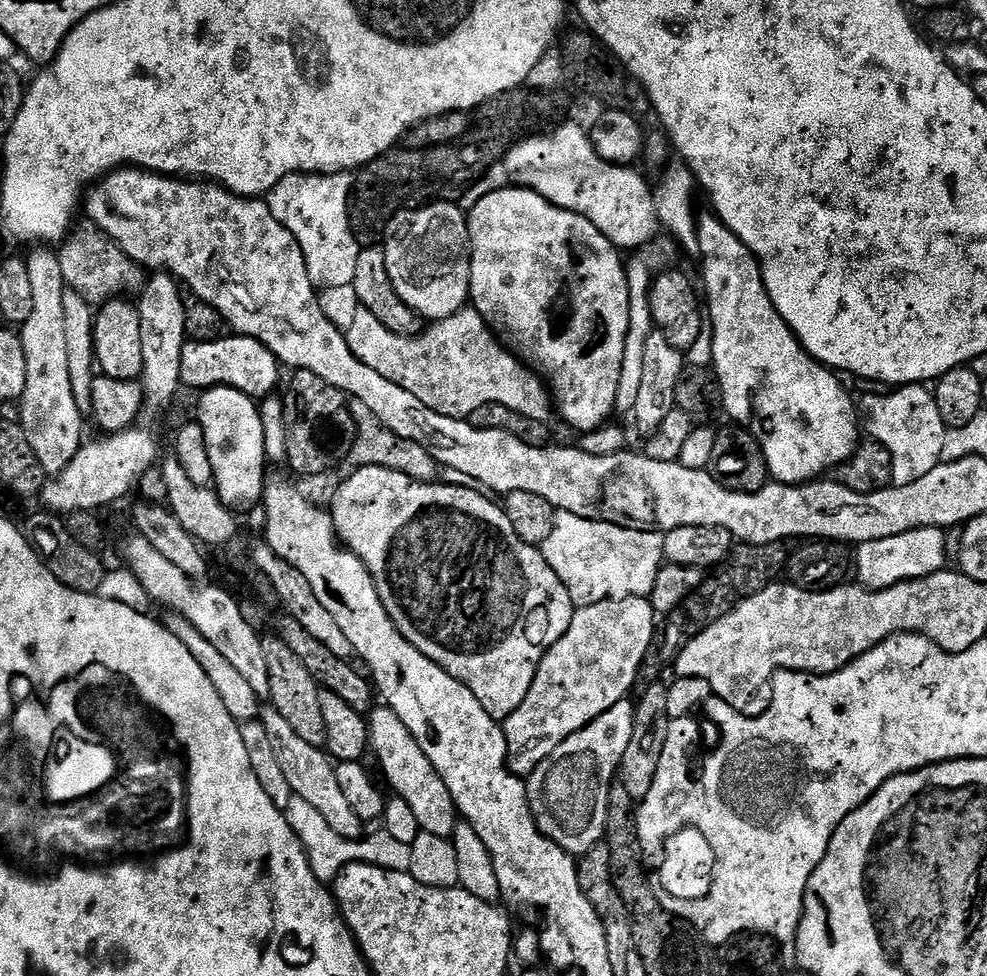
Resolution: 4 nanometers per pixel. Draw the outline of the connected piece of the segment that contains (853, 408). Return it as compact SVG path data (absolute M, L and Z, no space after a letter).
M715 214L709 216L701 215L696 221L697 240L700 243L700 255L702 263L704 262L704 288L702 284L702 294L706 299L706 305L710 310L711 320L713 322L713 358L714 375L720 381L720 394L722 397L722 408L728 412L729 421L735 422L739 427L747 428L748 433L753 436L762 446L762 454L768 463L769 477L777 484L806 484L809 480L823 477L831 470L839 469L840 465L845 464L854 454L856 445L861 443L862 428L858 423L858 404L850 393L844 389L844 384L839 375L827 364L821 364L819 360L815 360L806 349L800 345L799 340L790 330L790 326L778 314L778 310L774 306L774 302L770 302L770 294L764 285L764 279L760 273L760 261L756 259L756 255L751 252L746 245L738 238L738 234L734 234L725 226L720 217Z

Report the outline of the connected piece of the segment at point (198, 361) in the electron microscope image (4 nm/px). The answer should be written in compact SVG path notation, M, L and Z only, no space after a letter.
M228 334L219 340L194 340L184 345L180 383L186 389L236 388L242 394L263 398L277 391L282 365L262 342L249 336Z

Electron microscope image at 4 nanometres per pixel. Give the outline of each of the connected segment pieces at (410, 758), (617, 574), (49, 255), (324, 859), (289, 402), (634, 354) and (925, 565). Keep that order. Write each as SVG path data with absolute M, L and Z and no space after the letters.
M387 706L373 707L367 717L368 739L371 751L376 752L380 764L384 767L384 776L388 784L393 788L395 795L410 806L414 818L418 818L418 826L421 832L426 834L438 834L439 836L451 837L458 823L458 813L454 798L450 798L450 790L446 790L446 782L434 770L430 758L418 746L414 734L406 730L402 718L394 714L394 710Z
M561 511L556 513L554 530L550 530L550 538L546 538L542 551L550 570L558 574L576 608L627 596L651 597L654 582L665 563L663 531L607 524Z
M36 246L27 253L30 270L30 298L34 306L30 318L19 329L26 354L26 388L18 401L18 423L30 438L30 447L42 462L45 477L58 477L85 443L84 420L70 386L70 361L66 355L66 321L62 298L66 285L57 253L48 246Z
M292 796L290 806L286 806L282 811L284 817L290 822L290 830L298 834L306 850L310 870L314 870L314 878L318 878L321 882L335 881L336 875L351 864L376 864L379 868L385 868L391 872L410 873L412 846L406 842L398 842L398 838L390 838L388 832L377 830L373 836L368 834L358 840L344 838L326 823L326 818L322 818L322 814L318 814L318 810L310 806L310 802L297 796Z
M296 370L291 375L288 393L282 396L287 467L292 467L300 476L320 476L331 468L339 469L356 441L356 423L350 414L349 397L310 370Z
M657 238L651 244L645 244L643 248L631 253L632 261L626 264L628 274L628 293L630 294L630 322L626 330L626 350L622 354L622 378L618 382L618 394L616 395L616 412L635 413L638 393L642 387L642 369L644 355L646 354L646 338L650 338L654 331L652 323L652 311L650 310L650 290L654 277L665 271L668 264L675 258L678 248L671 239Z
M915 528L894 538L871 540L859 545L854 552L854 572L860 575L859 583L870 589L889 588L919 576L929 576L945 567L948 540L939 528Z

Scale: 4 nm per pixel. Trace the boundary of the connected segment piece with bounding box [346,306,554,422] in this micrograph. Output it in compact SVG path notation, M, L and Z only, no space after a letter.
M471 306L461 308L450 318L429 323L419 334L411 336L386 330L386 326L382 326L382 322L378 322L378 318L370 314L370 310L361 307L346 335L354 358L366 362L370 370L378 370L378 374L394 382L394 386L410 390L410 394L414 394L414 398L418 398L422 406L438 414L467 418L474 414L474 410L478 410L478 406L501 404L510 406L510 410L518 410L518 414L526 414L526 418L548 422L551 421L551 416L554 416L554 401L545 381L500 343L496 333Z

